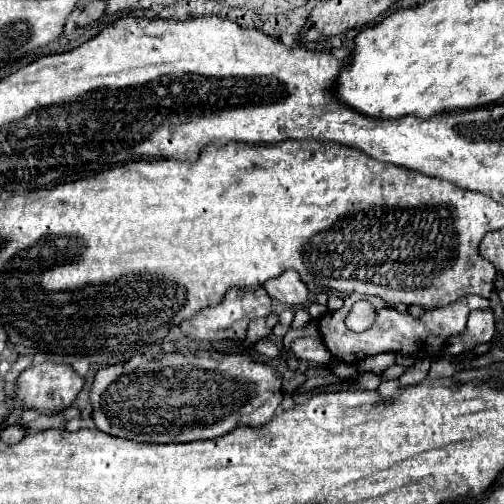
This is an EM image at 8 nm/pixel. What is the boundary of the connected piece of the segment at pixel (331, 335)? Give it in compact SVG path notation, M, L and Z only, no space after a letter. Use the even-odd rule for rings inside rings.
M351 293L345 299L345 305L339 311L329 311L319 319L319 333L321 333L323 343L331 351L331 355L337 357L343 363L349 363L349 365L355 365L361 359L373 357L373 355L379 355L379 353L429 355L431 351L443 351L443 347L447 347L451 337L457 337L465 331L467 315L473 309L489 309L489 301L483 299L483 297L477 297L477 295L467 295L467 297L461 297L461 299L457 299L455 303L447 305L443 309L431 309L431 311L425 311L421 317L411 317L409 313L399 313L393 307L387 307L387 303L381 297ZM359 299L373 299L373 305L377 309L375 323L363 333L349 331L347 325L345 325L345 317L347 317L351 305Z

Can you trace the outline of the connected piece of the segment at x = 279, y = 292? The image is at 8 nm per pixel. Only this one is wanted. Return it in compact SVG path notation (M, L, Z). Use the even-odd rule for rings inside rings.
M285 271L279 277L265 281L263 289L269 293L269 297L289 305L305 305L309 301L309 291L301 283L297 271Z

